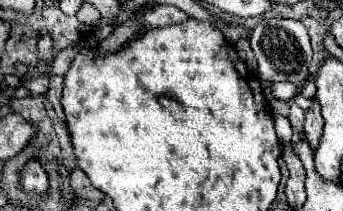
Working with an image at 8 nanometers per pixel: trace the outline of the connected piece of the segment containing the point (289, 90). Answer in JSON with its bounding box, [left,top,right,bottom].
[273,83,299,99]

